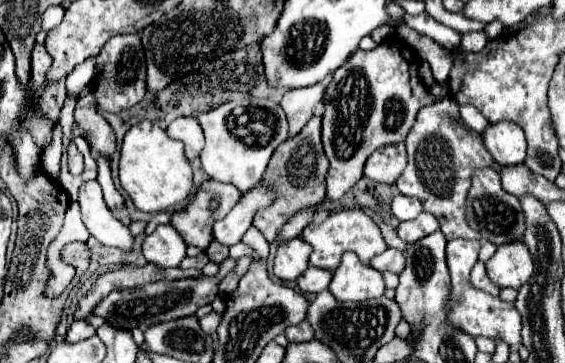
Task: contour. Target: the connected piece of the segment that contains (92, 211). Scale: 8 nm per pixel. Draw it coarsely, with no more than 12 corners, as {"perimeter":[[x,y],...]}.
{"perimeter":[[96,181],[78,191],[82,219],[104,245],[132,251],[134,235],[104,205]]}

